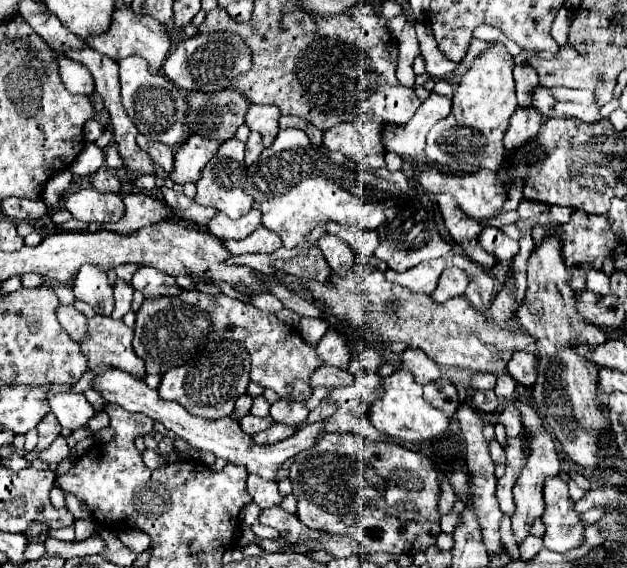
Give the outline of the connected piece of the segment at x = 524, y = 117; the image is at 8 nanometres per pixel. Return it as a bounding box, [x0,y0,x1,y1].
[503,108,543,154]

